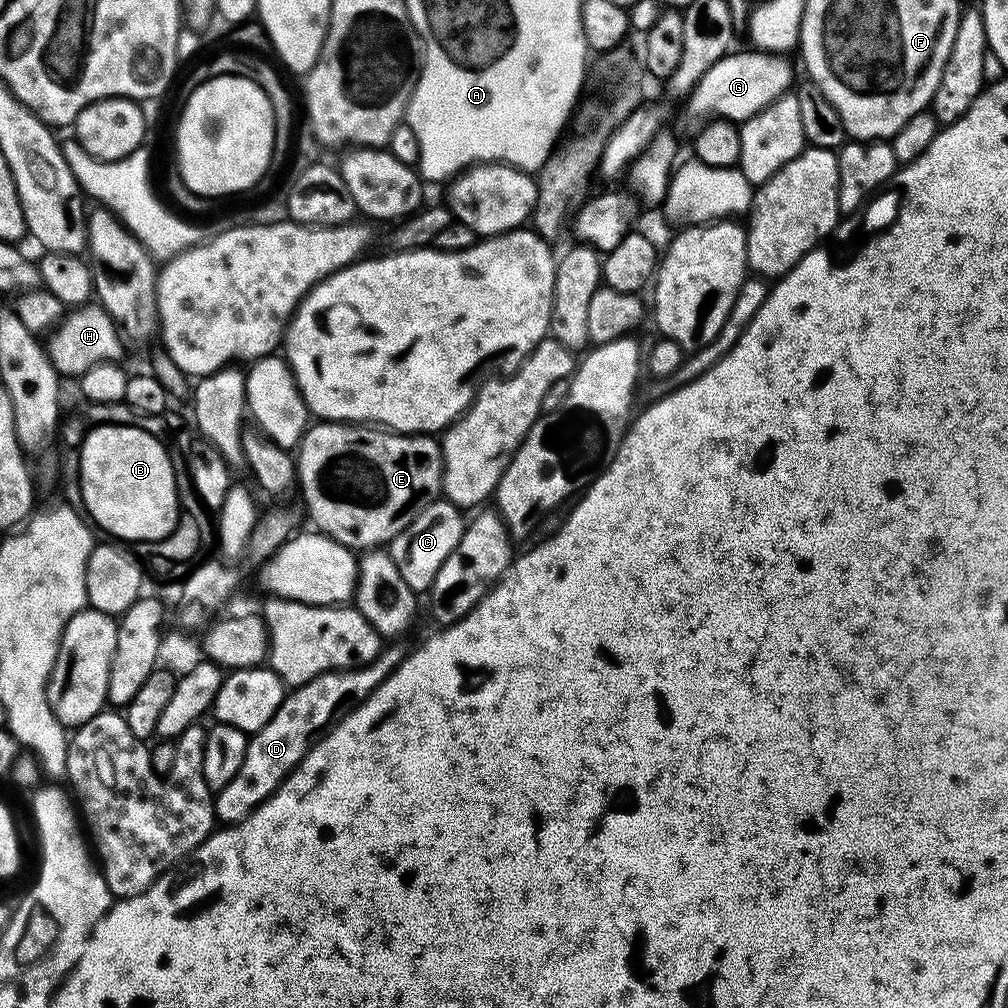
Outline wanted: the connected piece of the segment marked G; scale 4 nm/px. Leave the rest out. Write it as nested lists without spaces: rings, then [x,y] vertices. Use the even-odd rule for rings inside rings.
[[[761,50],[749,51],[727,53],[699,78],[683,103],[688,121],[718,117],[741,124],[780,99],[793,87],[794,72],[787,57]]]

